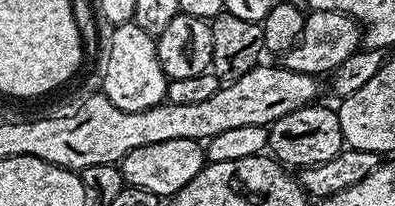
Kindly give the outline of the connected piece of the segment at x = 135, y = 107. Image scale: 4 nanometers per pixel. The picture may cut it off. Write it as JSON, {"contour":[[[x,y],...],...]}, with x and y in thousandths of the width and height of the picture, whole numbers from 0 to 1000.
{"contour":[[[339,97],[289,131],[278,160],[281,189],[271,204],[271,286],[261,301],[261,422],[256,422],[261,471],[296,505],[296,524],[306,524],[314,544],[357,544],[367,524],[410,515],[423,471],[428,383],[408,330],[408,291],[397,272],[395,189],[377,155],[367,155],[367,136],[347,136]]]}

